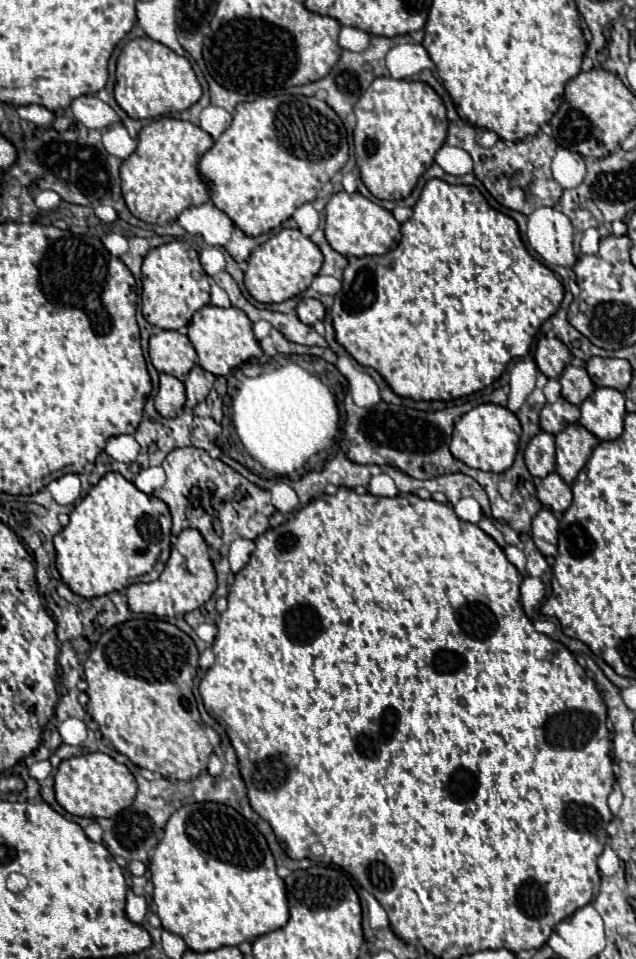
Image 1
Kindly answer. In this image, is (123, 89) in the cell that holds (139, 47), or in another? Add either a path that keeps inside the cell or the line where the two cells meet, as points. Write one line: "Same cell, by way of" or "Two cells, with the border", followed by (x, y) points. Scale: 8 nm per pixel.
Same cell, by way of (120, 67)

